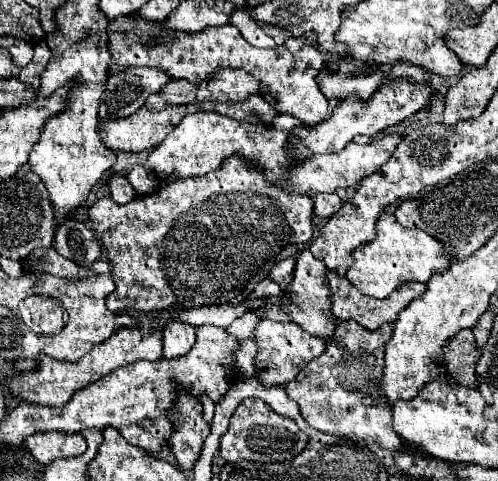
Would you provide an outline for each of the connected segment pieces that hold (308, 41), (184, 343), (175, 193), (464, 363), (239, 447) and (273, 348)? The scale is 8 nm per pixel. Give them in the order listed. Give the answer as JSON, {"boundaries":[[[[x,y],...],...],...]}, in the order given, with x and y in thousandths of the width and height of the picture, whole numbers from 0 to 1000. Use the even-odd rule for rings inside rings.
{"boundaries":[[[[582,77],[574,89],[574,102],[582,102],[586,110],[598,110],[610,94],[622,94],[635,102],[635,94],[627,94],[627,77]]],[[[337,663],[325,692],[329,692],[329,742],[333,746],[373,738],[394,709],[390,680],[365,667]]],[[[458,326],[450,331],[450,343],[442,343],[442,351],[430,351],[426,360],[414,360],[410,368],[378,368],[369,376],[345,376],[345,380],[329,380],[321,385],[309,401],[301,405],[281,405],[269,418],[253,422],[253,426],[237,426],[229,422],[229,414],[221,405],[193,414],[189,426],[177,430],[177,451],[185,459],[185,476],[193,484],[193,493],[201,497],[201,505],[213,518],[213,534],[217,547],[225,551],[221,559],[221,576],[233,588],[233,601],[213,617],[213,638],[225,651],[257,651],[257,647],[277,647],[277,651],[301,651],[301,647],[317,647],[317,642],[333,642],[341,634],[361,634],[361,638],[398,638],[398,634],[438,634],[438,630],[462,630],[462,626],[490,626],[502,609],[506,609],[506,588],[514,588],[514,576],[526,572],[526,555],[546,543],[574,509],[606,509],[618,505],[627,497],[627,443],[631,443],[631,426],[627,426],[627,410],[614,401],[578,401],[574,393],[562,393],[562,385],[546,385],[534,368],[530,356],[514,351],[514,343],[502,343],[502,335],[490,335],[486,326]]],[[[928,684],[900,717],[892,717],[892,755],[900,775],[928,800],[960,805],[956,796],[956,755],[964,746],[964,730],[952,717],[952,696],[944,684]]],[[[514,825],[490,830],[458,884],[458,896],[442,913],[442,950],[450,963],[474,963],[478,954],[498,954],[498,958],[578,958],[606,942],[614,929],[614,904],[598,892],[598,884],[586,871],[574,871],[558,863],[538,838]]],[[[522,663],[522,676],[514,680],[514,788],[530,805],[546,800],[574,800],[586,792],[618,751],[635,746],[655,726],[655,709],[643,701],[627,701],[610,684],[594,680],[590,667],[578,672],[550,672],[542,663]]]]}

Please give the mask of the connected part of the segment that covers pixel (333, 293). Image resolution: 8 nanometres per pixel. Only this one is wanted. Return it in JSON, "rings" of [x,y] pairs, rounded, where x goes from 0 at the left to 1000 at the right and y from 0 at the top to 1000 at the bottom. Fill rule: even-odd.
{"rings":[[[667,563],[659,568],[659,584],[663,584],[663,642],[675,655],[675,663],[683,663],[683,667],[711,663],[715,672],[731,676],[731,684],[759,684],[771,672],[791,672],[795,659],[803,655],[803,647],[815,642],[815,634],[823,626],[831,626],[835,617],[855,609],[855,593],[851,588],[815,588],[815,593],[803,593],[791,609],[783,609],[783,617],[751,622],[751,617],[727,613],[695,576],[679,576]]]}

